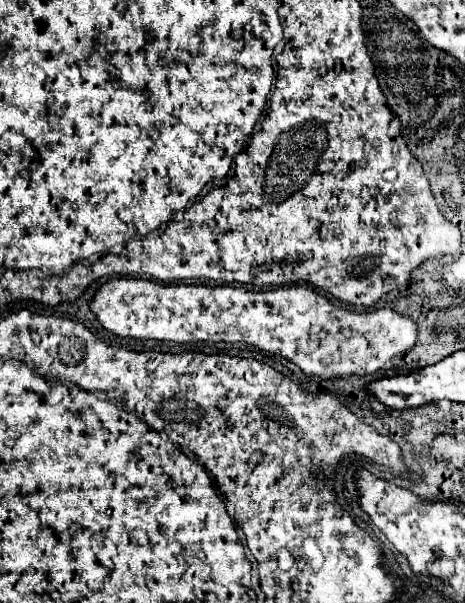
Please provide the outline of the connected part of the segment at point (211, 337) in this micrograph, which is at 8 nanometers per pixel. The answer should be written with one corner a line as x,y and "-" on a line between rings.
116,277
100,285
90,301
90,311
96,319
114,335
158,339
158,341
228,341
248,343
262,351
282,355
296,363
306,375
318,375
322,379
348,377
348,375
372,375
384,369
394,357
412,349
418,337
416,323
408,315
400,315
394,309
366,309
348,311
330,303
324,295
316,293
308,285
290,285
268,291
246,291
244,287
204,287
204,285
164,285
150,279

